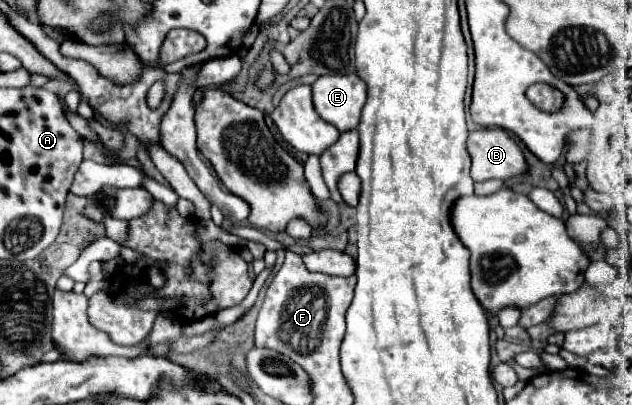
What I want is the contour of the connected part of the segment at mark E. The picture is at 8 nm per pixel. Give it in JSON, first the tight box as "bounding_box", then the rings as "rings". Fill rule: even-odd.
{"bounding_box":[312,73,366,131],"rings":[[[356,73],[318,77],[312,85],[312,93],[318,115],[338,127],[338,131],[358,127],[366,103],[366,83]]]}

